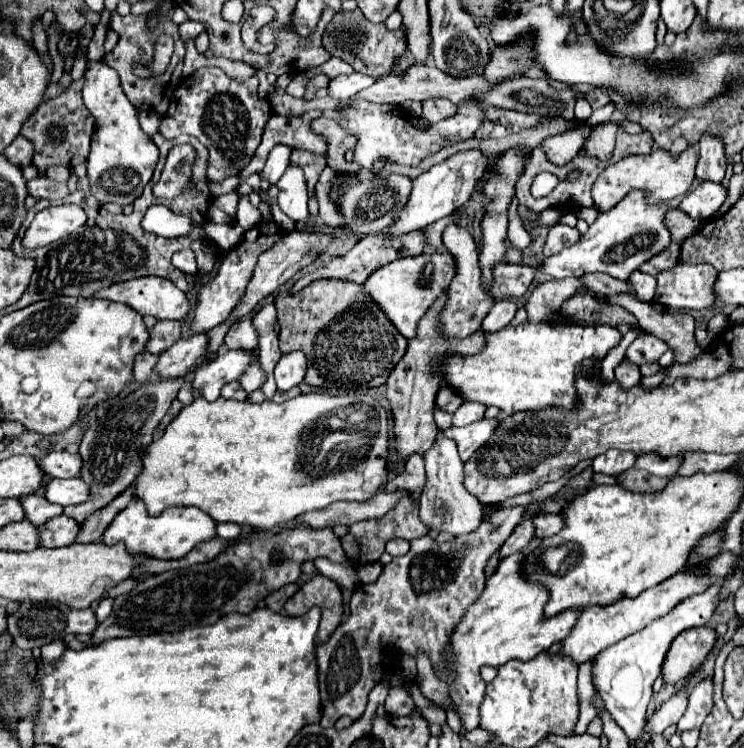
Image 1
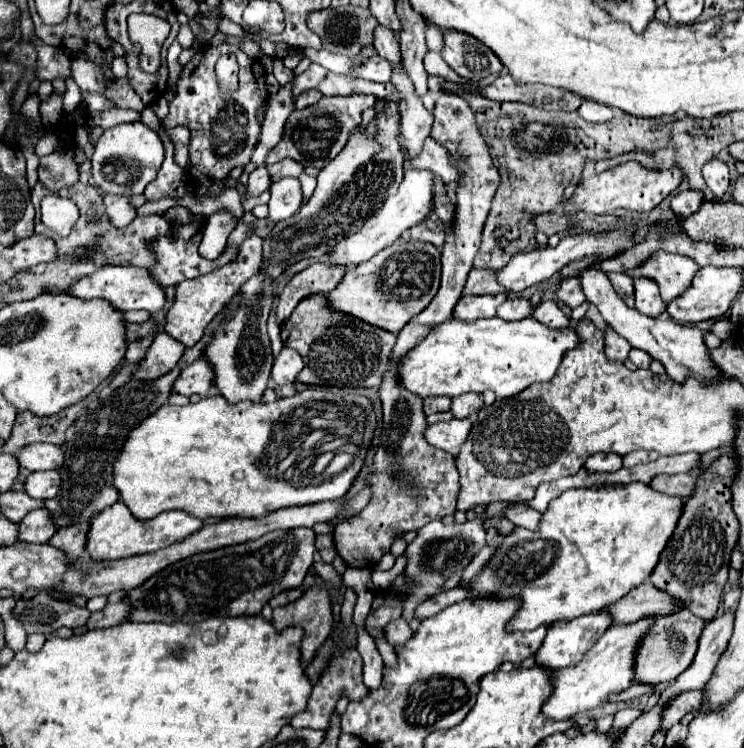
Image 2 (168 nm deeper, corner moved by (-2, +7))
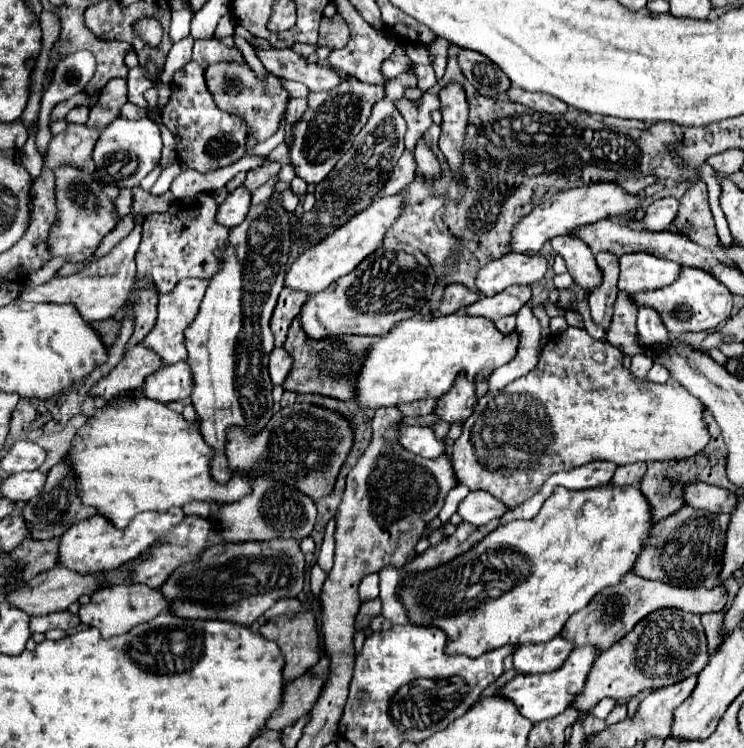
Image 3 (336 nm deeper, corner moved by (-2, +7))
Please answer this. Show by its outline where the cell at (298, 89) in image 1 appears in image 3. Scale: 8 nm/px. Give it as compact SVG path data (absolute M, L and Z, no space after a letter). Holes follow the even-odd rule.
M214 64L206 70L206 84L212 92L216 104L232 114L238 114L246 120L248 130L256 134L258 140L270 138L280 124L280 118L286 110L288 92L282 88L280 80L276 76L268 76L268 82L262 82L256 78L256 74L248 66L240 64Z

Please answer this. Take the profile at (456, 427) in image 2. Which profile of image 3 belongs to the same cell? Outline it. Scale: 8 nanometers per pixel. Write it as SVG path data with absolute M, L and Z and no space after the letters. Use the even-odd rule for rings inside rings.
M404 426L400 444L424 458L438 458L446 450L446 438L436 438L434 428L422 428L422 426Z

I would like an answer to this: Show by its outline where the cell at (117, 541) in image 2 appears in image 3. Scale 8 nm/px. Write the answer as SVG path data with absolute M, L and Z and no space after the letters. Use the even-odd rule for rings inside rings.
M143 512L134 516L134 520L120 530L120 528L114 528L110 520L96 514L88 520L74 524L68 532L64 532L60 542L60 564L80 574L96 572L96 570L112 570L128 560L134 560L138 554L142 554L146 548L158 542L158 538L170 532L170 528L176 526L178 525L172 524L169 513L160 515L155 512Z

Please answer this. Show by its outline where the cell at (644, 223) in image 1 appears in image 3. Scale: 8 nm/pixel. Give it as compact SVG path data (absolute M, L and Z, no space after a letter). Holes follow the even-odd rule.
M510 252L486 264L476 278L476 288L484 296L494 296L508 286L532 286L548 272L548 260L542 254L516 254Z

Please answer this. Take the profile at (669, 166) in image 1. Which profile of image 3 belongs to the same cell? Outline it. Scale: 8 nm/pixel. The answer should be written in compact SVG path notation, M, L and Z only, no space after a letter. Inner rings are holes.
M598 182L598 184L588 184L588 186L580 186L580 188L562 190L562 192L554 194L550 200L538 204L528 216L524 216L516 224L516 228L512 232L510 248L512 248L512 252L536 254L536 252L540 252L544 242L550 240L552 236L564 236L578 226L592 224L592 222L598 222L602 218L630 214L640 206L642 206L642 196L628 194L614 182Z

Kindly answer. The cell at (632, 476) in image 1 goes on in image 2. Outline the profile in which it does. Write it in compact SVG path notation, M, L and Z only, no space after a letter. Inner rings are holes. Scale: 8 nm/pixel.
M676 474L676 476L656 476L650 486L658 492L664 492L668 496L680 496L688 500L694 494L696 488L696 476L694 474Z

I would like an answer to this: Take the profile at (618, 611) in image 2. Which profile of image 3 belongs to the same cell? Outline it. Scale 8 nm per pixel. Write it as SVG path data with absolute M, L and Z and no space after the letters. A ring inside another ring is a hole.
M628 574L618 586L610 586L602 590L600 596L596 596L586 608L570 616L570 620L566 622L562 630L562 636L572 640L576 646L594 644L600 650L606 650L614 642L618 642L622 636L626 636L626 632L630 632L634 624L638 624L638 620L642 620L650 612L656 612L658 608L680 608L692 614L706 614L706 612L718 612L724 606L726 606L726 590L722 584L718 584L718 588L712 588L712 590L676 588L670 584L662 584L662 582L654 582L654 580Z

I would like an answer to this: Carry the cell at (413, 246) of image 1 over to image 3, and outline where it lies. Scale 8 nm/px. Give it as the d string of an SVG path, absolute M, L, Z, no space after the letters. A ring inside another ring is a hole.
M284 288L280 292L280 298L278 298L278 304L274 308L274 314L272 314L272 322L270 322L270 328L276 336L276 346L282 346L284 340L286 340L286 332L294 320L294 316L298 316L302 304L308 300L310 296L306 296L304 292L290 292L290 288Z

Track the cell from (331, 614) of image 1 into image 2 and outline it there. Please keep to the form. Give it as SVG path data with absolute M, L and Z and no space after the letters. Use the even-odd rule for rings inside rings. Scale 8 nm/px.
M312 586L296 602L274 608L272 626L280 632L288 626L300 626L304 630L300 644L302 664L308 664L324 640L332 634L332 606L328 590L322 586Z

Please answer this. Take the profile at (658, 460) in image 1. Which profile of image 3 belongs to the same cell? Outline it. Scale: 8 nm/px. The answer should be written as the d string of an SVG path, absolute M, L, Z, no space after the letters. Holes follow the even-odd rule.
M624 464L622 468L616 468L616 474L614 474L612 482L616 486L638 484L644 474L646 474L646 464Z

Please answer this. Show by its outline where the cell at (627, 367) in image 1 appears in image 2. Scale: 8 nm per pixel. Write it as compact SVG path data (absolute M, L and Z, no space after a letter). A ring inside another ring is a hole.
M612 328L604 330L604 348L610 360L620 360L620 362L624 362L630 352L630 344L622 336L618 336Z

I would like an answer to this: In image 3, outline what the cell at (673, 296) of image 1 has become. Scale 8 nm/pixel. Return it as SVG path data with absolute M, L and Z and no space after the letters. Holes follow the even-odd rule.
M632 252L622 256L618 288L630 294L666 288L678 276L682 266L678 262L652 256L648 252Z

